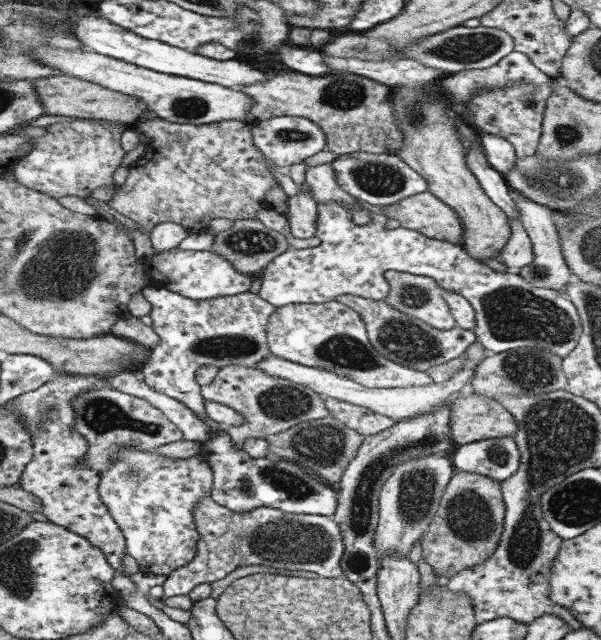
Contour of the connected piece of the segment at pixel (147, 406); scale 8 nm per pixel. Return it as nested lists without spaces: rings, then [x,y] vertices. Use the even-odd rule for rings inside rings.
[[[91,388],[86,392],[81,392],[72,399],[72,406],[74,407],[74,430],[85,437],[89,447],[83,459],[85,459],[85,464],[97,473],[105,472],[109,468],[119,448],[131,446],[141,451],[154,451],[157,447],[184,439],[183,432],[170,419],[167,419],[160,409],[153,407],[146,399],[123,393],[115,388]]]

